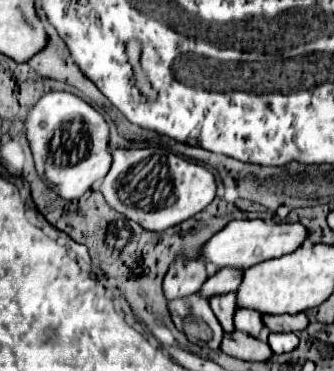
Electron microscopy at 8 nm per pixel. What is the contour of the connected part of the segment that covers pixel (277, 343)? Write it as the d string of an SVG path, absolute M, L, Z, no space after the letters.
M270 333L268 345L272 347L272 351L276 355L278 353L290 353L298 347L298 335L294 335L294 333Z

